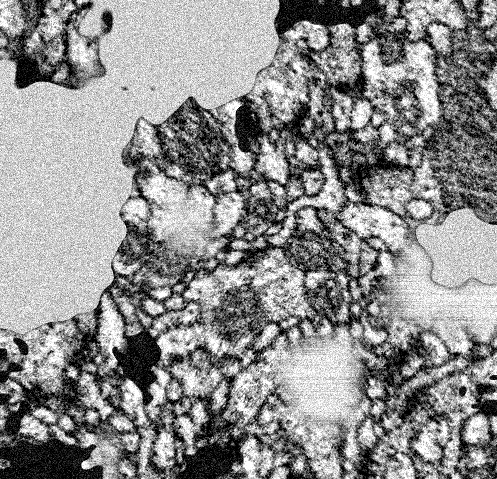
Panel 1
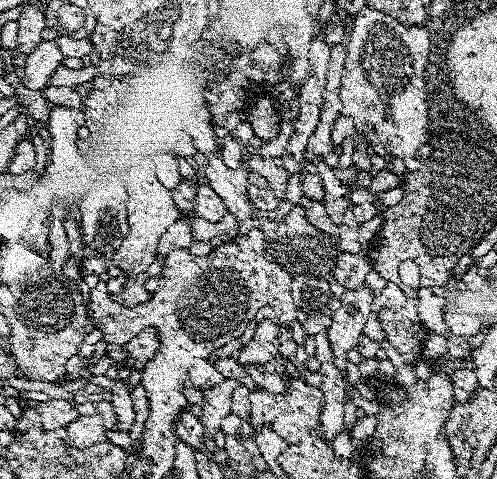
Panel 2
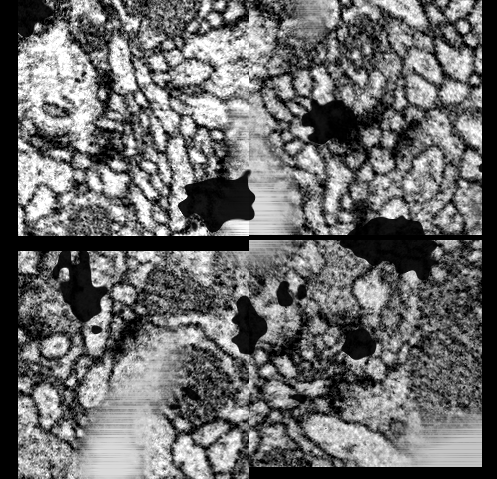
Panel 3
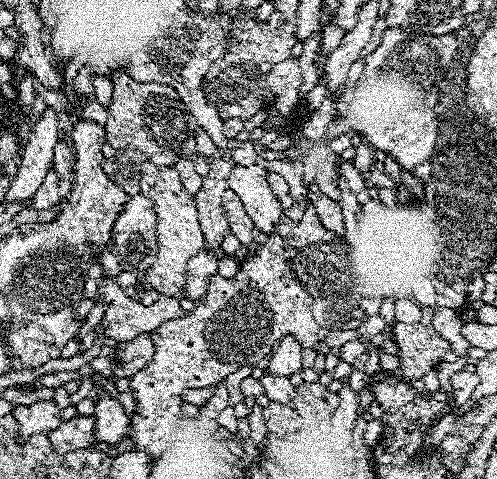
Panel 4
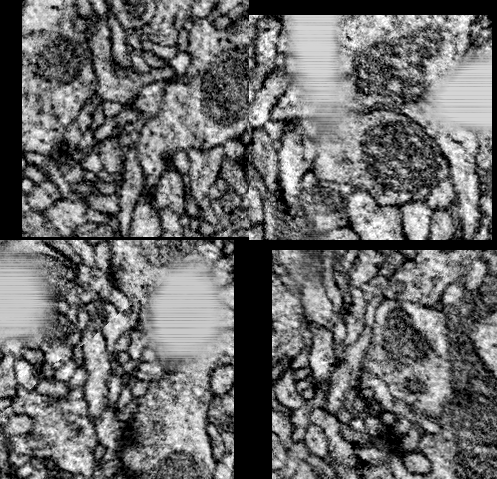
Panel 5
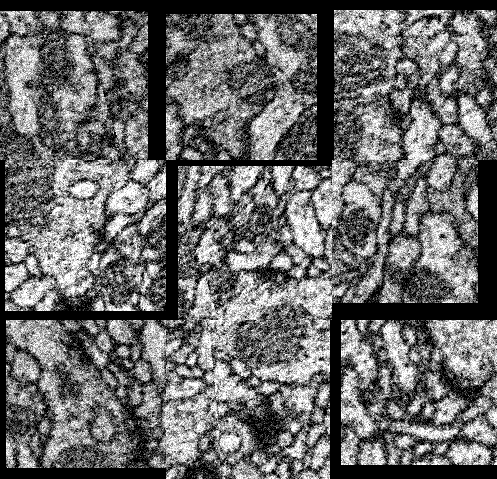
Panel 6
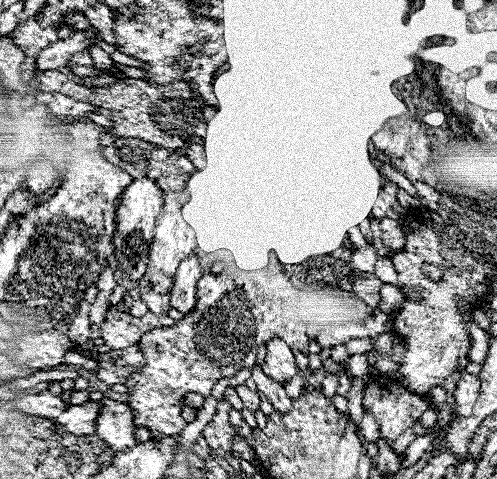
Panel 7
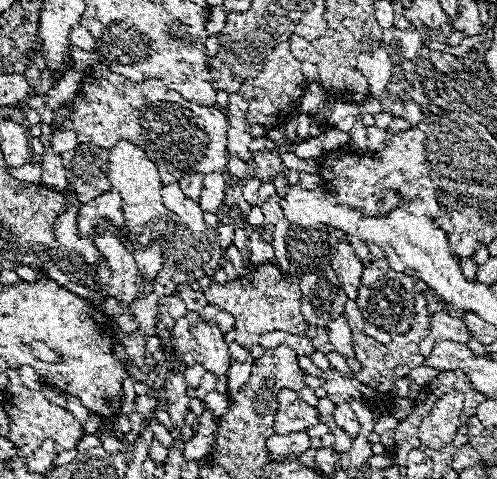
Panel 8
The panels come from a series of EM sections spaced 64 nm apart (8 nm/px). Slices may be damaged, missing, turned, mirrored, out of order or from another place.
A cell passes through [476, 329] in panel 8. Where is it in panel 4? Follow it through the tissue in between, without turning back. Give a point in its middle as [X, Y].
[490, 316]

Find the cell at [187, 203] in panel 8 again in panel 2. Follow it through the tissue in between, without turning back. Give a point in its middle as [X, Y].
[166, 169]

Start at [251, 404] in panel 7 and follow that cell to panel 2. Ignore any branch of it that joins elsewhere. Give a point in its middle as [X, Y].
[226, 367]

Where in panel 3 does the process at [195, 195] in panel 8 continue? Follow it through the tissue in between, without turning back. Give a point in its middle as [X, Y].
[210, 433]

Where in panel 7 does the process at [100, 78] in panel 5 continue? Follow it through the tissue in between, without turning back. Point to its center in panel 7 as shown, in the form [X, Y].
[121, 331]

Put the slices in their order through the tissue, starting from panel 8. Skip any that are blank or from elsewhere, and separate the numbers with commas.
8, 3, 1, 6, 5, 2, 4, 7

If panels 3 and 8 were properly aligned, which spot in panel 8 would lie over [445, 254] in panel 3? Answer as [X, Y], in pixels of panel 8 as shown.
[437, 30]

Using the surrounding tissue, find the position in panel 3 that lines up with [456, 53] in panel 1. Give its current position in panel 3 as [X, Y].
[448, 268]

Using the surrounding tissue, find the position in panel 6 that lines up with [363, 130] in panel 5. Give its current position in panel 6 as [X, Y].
[364, 117]

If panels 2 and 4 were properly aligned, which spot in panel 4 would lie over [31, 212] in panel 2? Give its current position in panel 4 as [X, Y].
[56, 237]

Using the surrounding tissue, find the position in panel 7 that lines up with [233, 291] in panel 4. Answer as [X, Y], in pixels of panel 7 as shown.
[217, 291]

